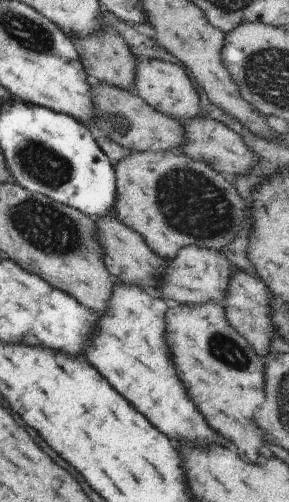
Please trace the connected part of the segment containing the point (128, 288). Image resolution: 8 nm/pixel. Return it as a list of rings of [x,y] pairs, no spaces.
[[[116,281],[106,311],[97,314],[98,327],[83,356],[159,432],[171,440],[191,440],[193,444],[197,438],[197,446],[203,448],[207,442],[213,442],[215,434],[187,398],[167,356],[164,312],[168,304],[157,296],[149,296],[139,286]]]

